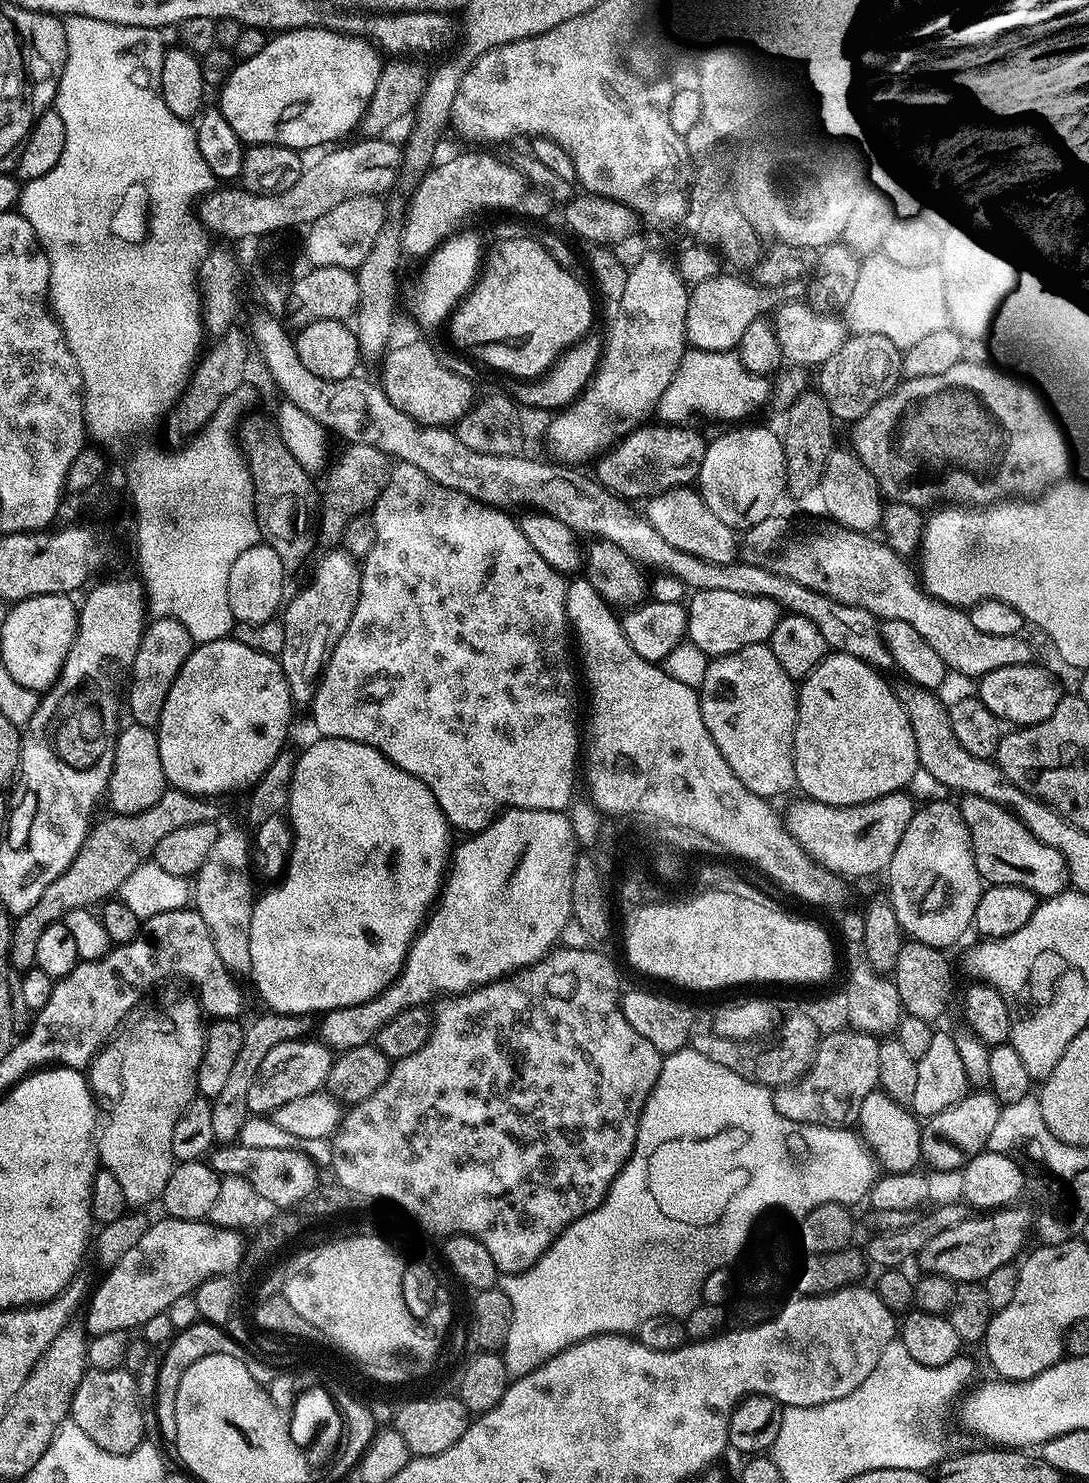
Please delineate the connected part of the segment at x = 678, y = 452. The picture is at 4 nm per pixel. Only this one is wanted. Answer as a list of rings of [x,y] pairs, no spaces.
[[[649,422],[639,431],[630,432],[617,440],[595,461],[595,479],[606,491],[613,492],[625,502],[638,498],[643,489],[653,488],[662,482],[691,481],[698,466],[702,466],[702,458],[706,458],[714,443],[713,437],[708,437],[704,432],[707,431],[687,424]]]

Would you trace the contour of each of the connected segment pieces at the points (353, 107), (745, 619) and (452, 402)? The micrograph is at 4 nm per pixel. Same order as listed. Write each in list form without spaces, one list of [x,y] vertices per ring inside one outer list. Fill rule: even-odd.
[[[328,26],[294,28],[273,35],[264,48],[258,50],[258,54],[243,57],[229,73],[218,92],[220,113],[226,122],[230,122],[234,134],[238,134],[238,138],[248,146],[277,144],[305,150],[304,148],[323,149],[343,141],[343,136],[359,125],[380,77],[381,53],[375,47],[372,49],[364,40],[367,39],[361,35],[333,30]]]
[[[711,592],[695,597],[695,639],[705,653],[725,656],[734,650],[771,645],[782,615],[764,596],[742,592]]]
[[[412,340],[409,344],[389,347],[383,353],[384,380],[382,387],[386,398],[419,424],[452,426],[472,407],[473,381],[452,373],[439,361],[437,349],[424,340]]]

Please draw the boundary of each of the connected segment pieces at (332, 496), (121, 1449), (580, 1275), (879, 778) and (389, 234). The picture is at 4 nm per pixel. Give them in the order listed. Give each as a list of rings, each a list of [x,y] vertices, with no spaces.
[[[348,444],[345,449],[340,458],[340,465],[329,476],[328,485],[322,488],[322,499],[318,504],[318,544],[324,550],[335,549],[343,541],[346,526],[350,526],[350,518],[371,509],[377,498],[382,494],[390,473],[390,457],[382,450],[378,450],[374,446],[362,446],[361,444]]]
[[[122,1368],[114,1370],[88,1370],[85,1371],[82,1382],[78,1382],[72,1391],[70,1401],[70,1418],[86,1433],[102,1450],[110,1450],[110,1454],[130,1454],[139,1444],[145,1443],[144,1436],[144,1408],[140,1405],[140,1392],[136,1389],[137,1377]]]
[[[695,1054],[683,1056],[667,1065],[664,1080],[652,1098],[652,1108],[648,1111],[648,1120],[645,1122],[644,1132],[636,1145],[635,1153],[614,1178],[614,1182],[604,1195],[604,1200],[585,1216],[566,1226],[558,1239],[544,1251],[542,1258],[534,1262],[534,1266],[530,1266],[524,1272],[513,1272],[499,1277],[498,1287],[506,1294],[506,1298],[510,1298],[512,1307],[510,1330],[502,1349],[508,1375],[515,1378],[530,1374],[535,1368],[542,1367],[552,1356],[557,1356],[562,1350],[592,1336],[635,1333],[635,1328],[641,1327],[640,1312],[648,1316],[649,1321],[670,1318],[674,1322],[687,1322],[701,1308],[702,1282],[708,1275],[714,1274],[714,1270],[731,1268],[738,1254],[746,1254],[746,1250],[767,1249],[768,1245],[786,1232],[807,1233],[813,1217],[821,1212],[833,1210],[852,1214],[865,1203],[865,1200],[866,1160],[851,1135],[816,1132],[813,1128],[798,1126],[780,1113],[776,1100],[769,1093],[742,1082],[733,1072],[710,1061],[709,1058]]]
[[[832,658],[828,663],[822,665],[799,689],[800,697],[800,721],[796,727],[796,778],[799,787],[808,792],[814,798],[818,798],[826,804],[873,804],[883,800],[901,799],[918,767],[916,755],[914,754],[914,738],[910,738],[910,726],[898,714],[894,702],[888,696],[888,691],[876,681],[876,672],[873,669],[863,668],[861,661],[856,658]]]
[[[385,219],[384,229],[382,234],[378,234],[378,242],[374,244],[374,250],[370,250],[366,262],[362,262],[362,266],[354,272],[360,299],[354,315],[354,331],[356,340],[360,344],[360,351],[365,357],[376,355],[379,357],[390,344],[388,339],[392,336],[392,323],[396,320],[396,270],[400,266],[400,260],[402,261],[401,227],[399,219]]]

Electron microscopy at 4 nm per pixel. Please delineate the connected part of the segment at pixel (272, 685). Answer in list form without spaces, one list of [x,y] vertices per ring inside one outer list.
[[[234,638],[196,644],[182,670],[178,670],[170,694],[166,694],[166,706],[162,706],[156,734],[162,770],[169,785],[209,798],[218,798],[222,792],[236,792],[239,788],[251,789],[262,774],[270,770],[270,762],[285,751],[288,727],[292,724],[292,708],[294,701],[290,686],[277,657],[250,650],[250,646],[242,646],[242,642]]]

